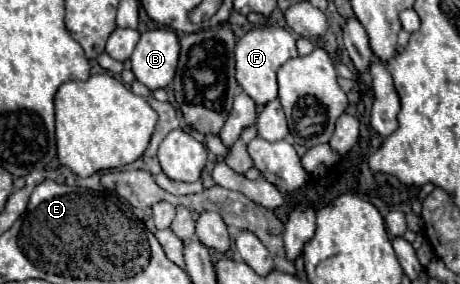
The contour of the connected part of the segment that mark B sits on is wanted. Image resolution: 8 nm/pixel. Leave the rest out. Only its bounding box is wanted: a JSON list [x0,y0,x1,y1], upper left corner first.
[130,29,178,89]

